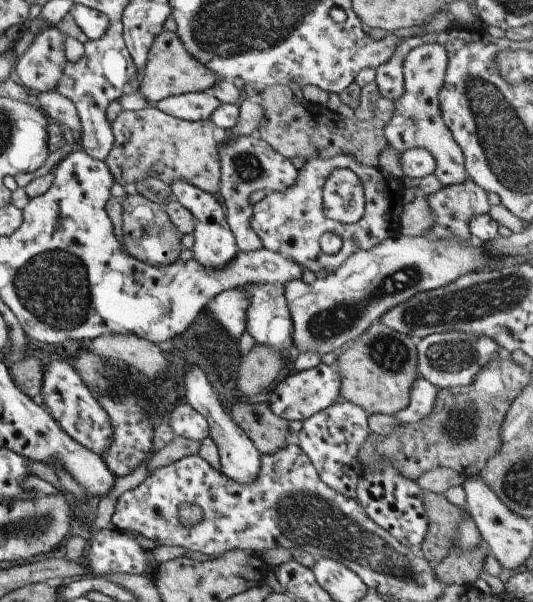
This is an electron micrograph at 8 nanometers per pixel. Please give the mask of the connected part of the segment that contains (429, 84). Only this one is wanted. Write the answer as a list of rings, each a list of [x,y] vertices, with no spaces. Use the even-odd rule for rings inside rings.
[[[423,44],[407,54],[403,62],[404,92],[394,102],[396,111],[389,124],[385,125],[384,134],[388,145],[401,153],[413,148],[426,149],[436,161],[433,174],[444,186],[452,186],[470,177],[463,150],[457,145],[440,112],[438,95],[444,84],[447,66],[446,49],[441,44]]]

